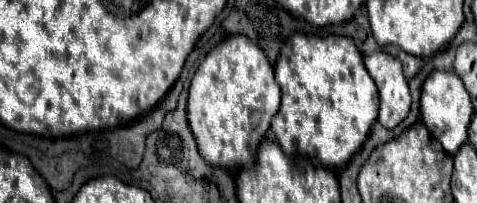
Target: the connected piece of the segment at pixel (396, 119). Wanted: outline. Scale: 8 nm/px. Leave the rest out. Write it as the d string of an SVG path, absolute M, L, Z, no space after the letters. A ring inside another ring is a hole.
M372 52L364 58L364 64L374 78L380 94L378 122L384 128L396 128L410 112L410 90L402 74L402 64L386 52Z

